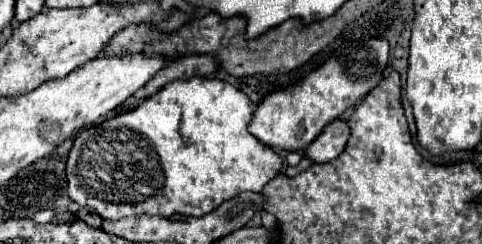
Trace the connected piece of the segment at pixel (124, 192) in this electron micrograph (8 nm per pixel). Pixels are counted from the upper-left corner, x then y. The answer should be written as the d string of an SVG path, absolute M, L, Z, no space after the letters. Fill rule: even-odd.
M190 78L190 80L174 80L170 84L166 84L160 92L156 92L154 96L150 96L148 100L144 100L138 108L120 114L116 118L104 120L102 124L96 124L88 130L82 130L78 134L78 138L74 140L74 146L68 154L68 166L66 166L66 176L68 176L68 196L78 202L80 206L92 208L94 212L98 212L104 220L120 220L120 218L128 218L128 216L142 216L142 214L150 214L150 216L174 216L174 214L184 214L184 216L202 216L208 214L210 210L218 208L222 202L238 196L240 192L252 190L252 192L260 192L276 174L282 172L282 158L268 148L266 144L262 144L258 138L254 138L248 132L248 124L254 116L254 106L248 100L248 96L244 92L240 92L236 86L224 82L224 80L216 80L216 78Z

